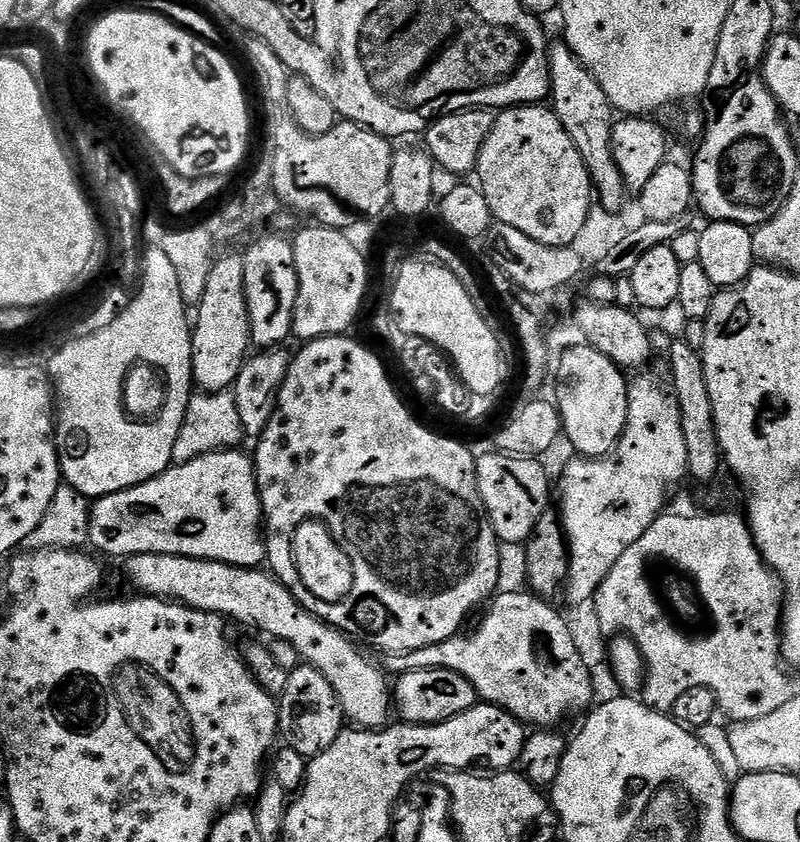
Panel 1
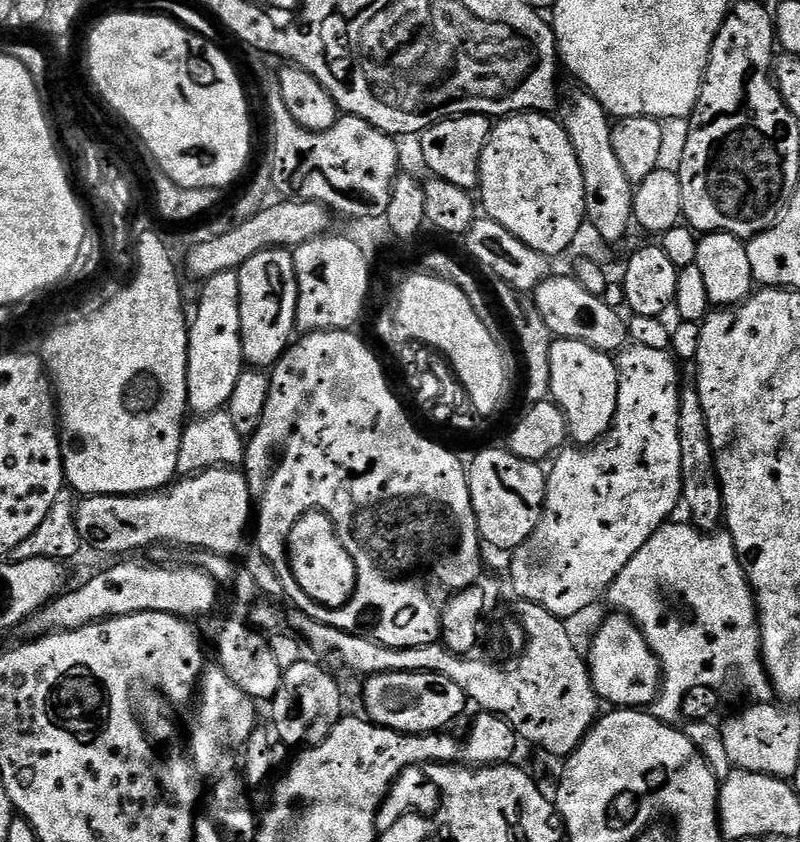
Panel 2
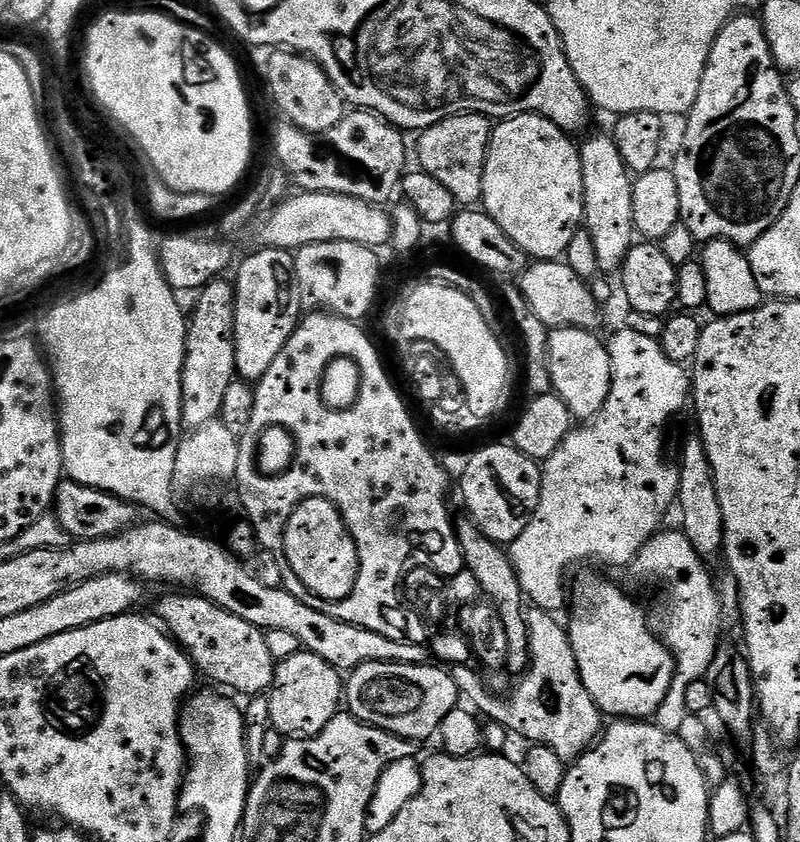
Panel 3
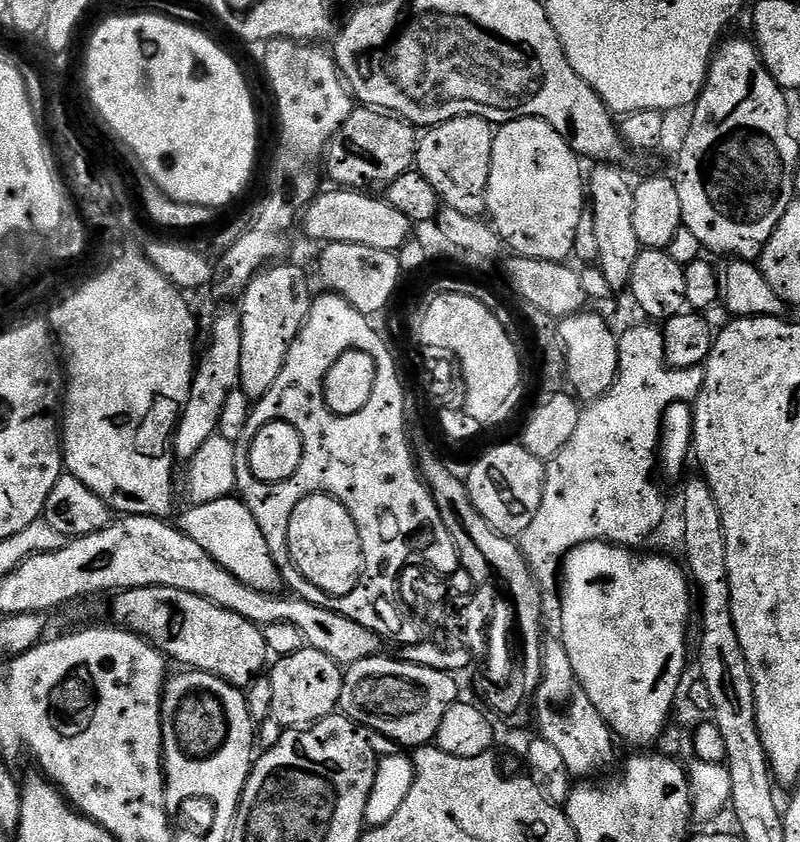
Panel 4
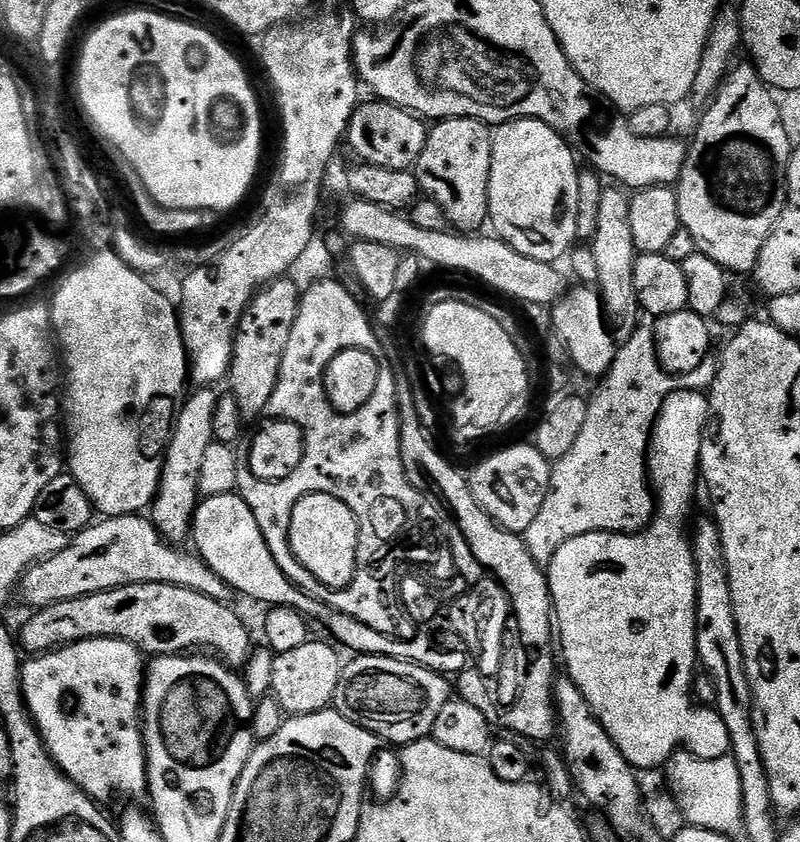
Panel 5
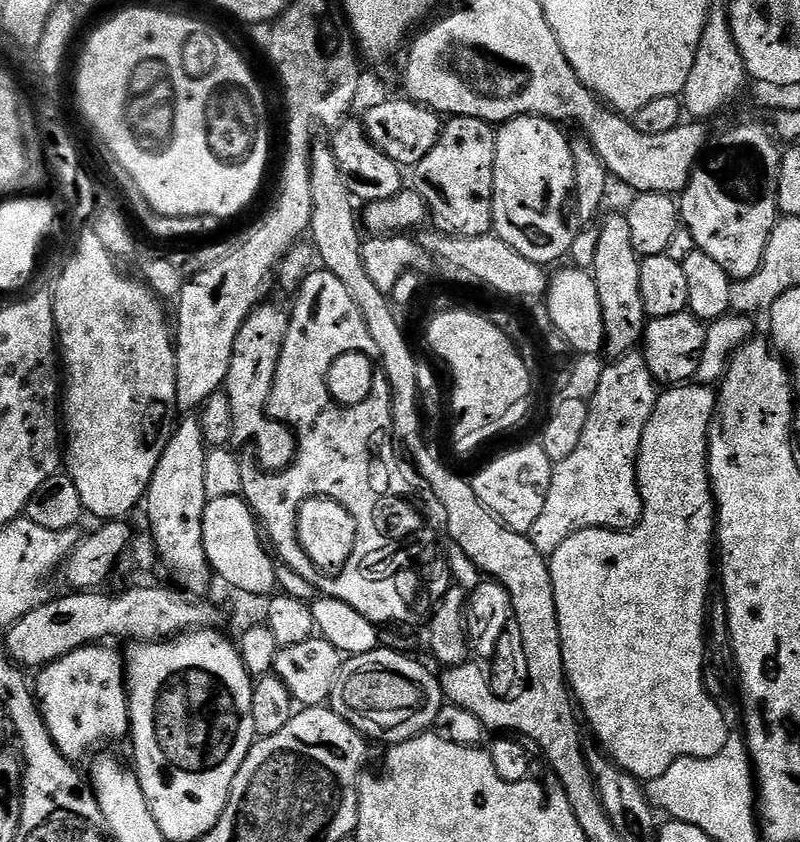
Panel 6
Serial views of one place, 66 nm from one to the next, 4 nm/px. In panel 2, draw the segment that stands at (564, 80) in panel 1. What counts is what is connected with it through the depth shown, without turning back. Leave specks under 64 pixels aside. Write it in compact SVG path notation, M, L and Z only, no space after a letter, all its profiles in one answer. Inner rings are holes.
M586 90L572 92L568 96L568 101L564 104L564 116L562 123L570 142L576 151L578 166L582 166L582 178L586 186L586 220L598 228L599 234L605 242L620 240L628 232L628 227L633 227L634 217L632 215L632 198L634 195L634 181L628 177L626 170L622 170L622 162L618 162L618 154L614 154L614 142L612 141L612 125L608 112Z

